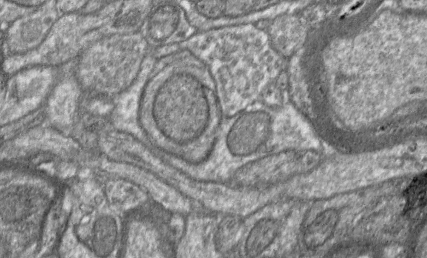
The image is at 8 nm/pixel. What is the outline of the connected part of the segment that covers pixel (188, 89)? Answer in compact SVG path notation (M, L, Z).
M194 55L169 64L150 78L140 100L139 123L154 145L191 163L200 163L209 155L221 118L215 81L208 66Z

